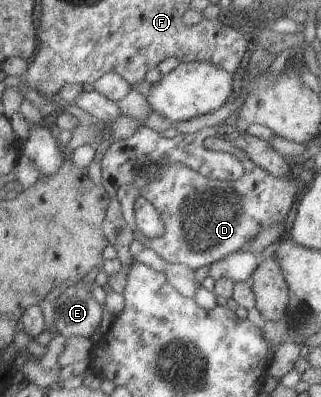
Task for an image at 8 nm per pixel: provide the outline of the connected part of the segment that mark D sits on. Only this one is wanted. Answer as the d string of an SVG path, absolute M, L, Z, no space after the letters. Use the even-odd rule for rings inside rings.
M208 137L204 143L210 150L232 153L245 166L245 175L235 181L214 180L209 175L197 173L186 163L174 163L168 171L149 179L146 187L126 183L119 188L118 198L122 203L123 215L128 221L136 240L144 248L156 251L168 263L186 265L197 270L205 265L212 266L228 255L244 249L256 235L283 222L292 211L298 195L295 176L300 167L291 169L290 177L275 177L257 165L244 149L222 137ZM140 197L148 199L161 214L166 225L166 235L161 238L146 237L136 223L136 203Z

